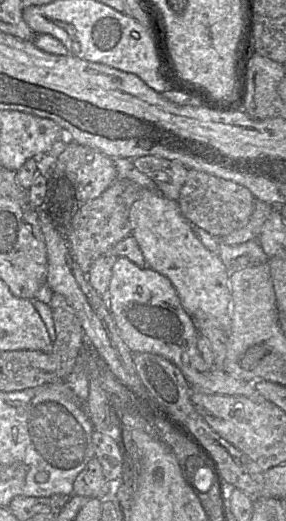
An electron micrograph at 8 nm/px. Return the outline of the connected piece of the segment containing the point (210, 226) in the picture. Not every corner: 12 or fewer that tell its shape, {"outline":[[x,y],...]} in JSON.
{"outline":[[188,170],[177,200],[212,236],[244,227],[255,201],[246,187]]}

